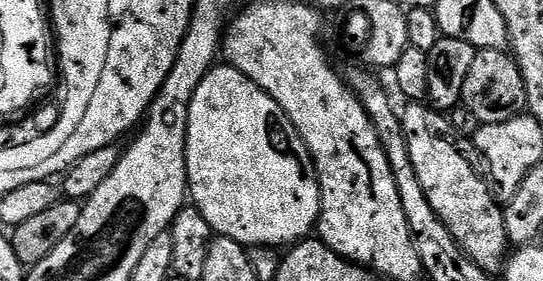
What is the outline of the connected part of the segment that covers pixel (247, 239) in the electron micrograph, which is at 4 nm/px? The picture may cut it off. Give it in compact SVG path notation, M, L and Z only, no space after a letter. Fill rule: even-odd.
M228 63L218 64L210 69L203 79L203 83L199 83L199 87L193 92L189 108L189 125L185 129L185 179L187 193L192 204L203 215L203 219L207 219L214 234L235 239L240 245L246 247L255 245L292 246L294 243L308 238L314 232L317 216L321 210L321 188L317 182L317 169L313 166L313 156L303 143L299 131L295 131L291 119L287 119L283 107L279 107L279 103L275 103L275 99L271 99L271 95L267 95L252 79Z

